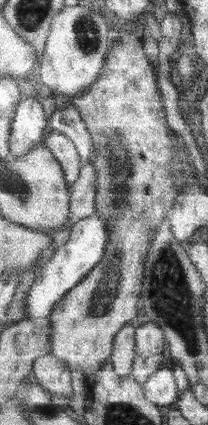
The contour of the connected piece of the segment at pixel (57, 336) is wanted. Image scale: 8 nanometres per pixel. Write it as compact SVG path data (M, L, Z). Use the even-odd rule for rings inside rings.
M129 33L127 35L121 35L119 39L113 41L110 46L110 51L107 54L107 63L104 65L103 71L100 73L100 78L96 84L92 84L90 90L86 90L81 94L73 97L70 101L72 105L76 106L80 111L82 118L84 119L85 125L88 127L89 133L93 138L93 143L95 146L95 157L90 160L93 166L96 167L98 175L98 196L96 198L96 211L100 217L104 217L104 221L108 221L108 233L110 237L107 242L107 255L104 256L102 262L95 267L94 271L90 271L90 274L80 282L80 284L74 287L68 294L55 306L53 313L50 316L52 319L52 335L51 339L51 352L56 355L60 360L63 360L69 367L71 371L78 371L89 376L96 374L105 363L110 360L111 354L113 353L113 348L115 347L116 336L119 335L122 328L129 325L132 318L138 316L138 309L141 304L141 290L143 287L144 280L144 265L146 265L146 260L148 259L148 251L150 251L152 235L156 233L156 229L164 223L164 219L168 217L168 214L175 207L176 199L180 193L182 193L182 186L180 190L176 188L174 180L172 180L172 158L174 158L174 146L175 143L179 144L180 147L185 150L182 138L176 138L172 128L168 125L168 120L166 120L166 110L164 109L164 104L162 104L162 94L160 93L160 84L158 84L158 74L156 70L152 68L150 60L146 58L146 52L144 52L143 37L134 36L134 34Z

